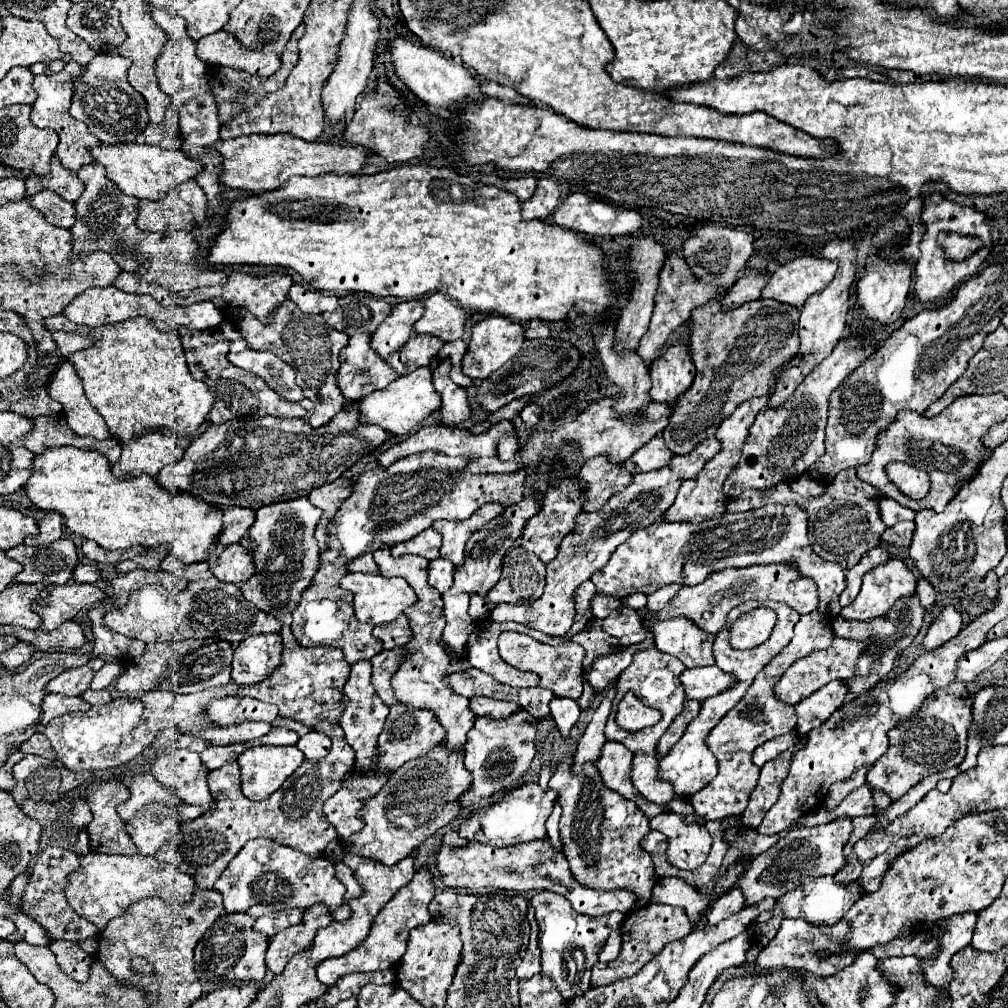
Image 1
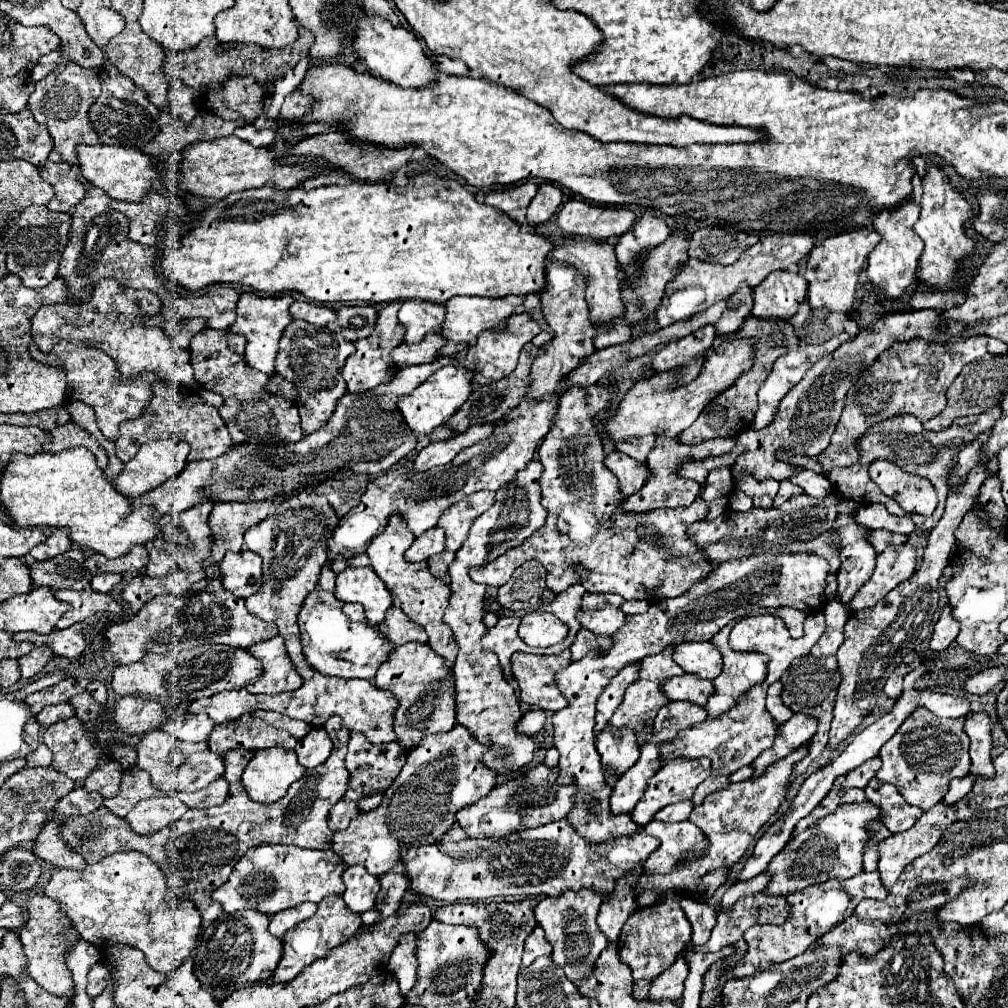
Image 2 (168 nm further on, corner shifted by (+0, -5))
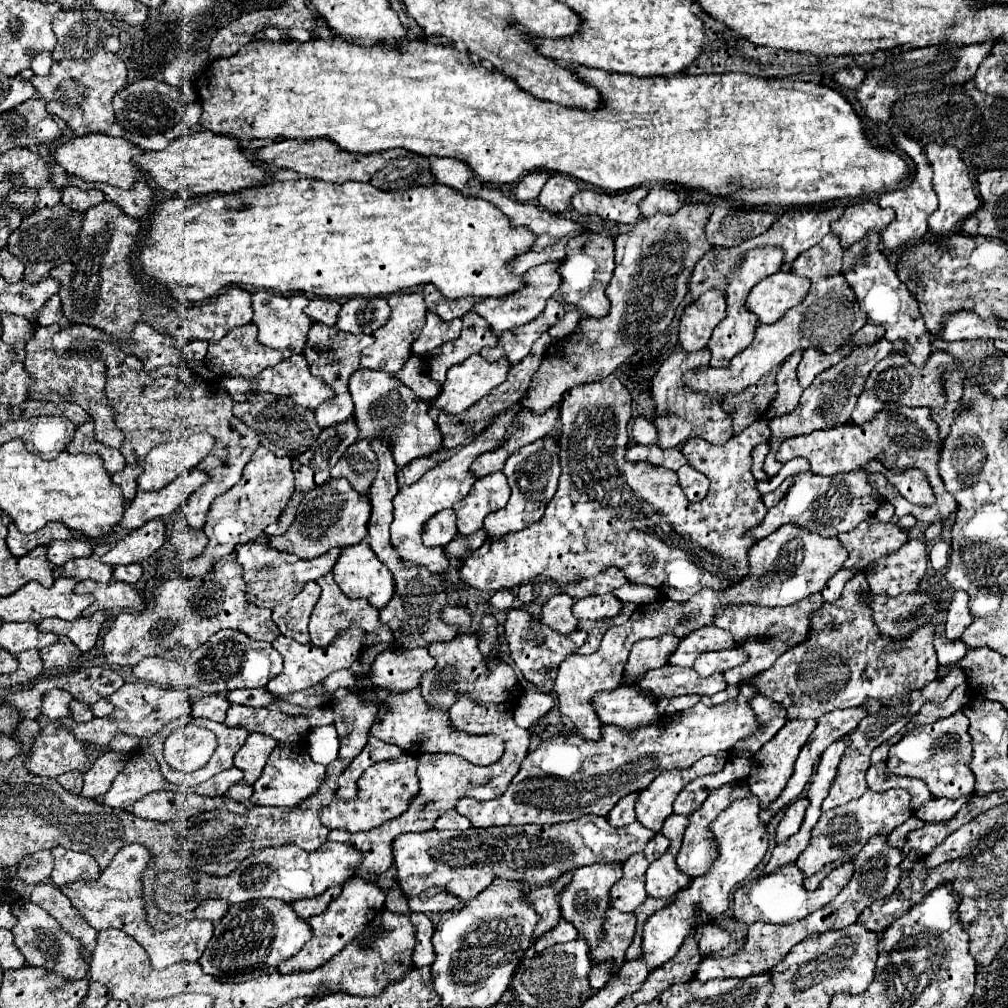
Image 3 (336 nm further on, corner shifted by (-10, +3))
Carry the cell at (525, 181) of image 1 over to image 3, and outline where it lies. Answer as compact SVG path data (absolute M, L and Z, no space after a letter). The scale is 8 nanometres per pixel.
M533 171L529 175L525 175L517 187L515 187L515 199L521 203L531 203L537 199L537 195L541 193L543 185L547 183L549 173L547 171Z

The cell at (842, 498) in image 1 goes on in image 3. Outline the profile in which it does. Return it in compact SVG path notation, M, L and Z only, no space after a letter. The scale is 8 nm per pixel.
M859 571L845 583L843 595L835 603L823 605L813 613L809 639L783 653L773 665L773 671L749 681L757 685L765 697L785 705L789 719L823 717L833 709L859 707L865 697L891 699L921 689L937 677L939 663L933 647L933 625L917 629L905 645L893 645L889 653L889 641L877 637L865 591L869 595L869 581L865 571Z

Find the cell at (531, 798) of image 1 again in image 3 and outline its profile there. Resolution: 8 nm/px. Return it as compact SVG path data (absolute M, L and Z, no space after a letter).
M749 683L739 689L737 699L713 707L697 703L675 717L661 717L657 725L641 729L637 737L625 737L619 729L603 727L601 741L581 741L577 733L547 739L525 757L519 773L501 797L491 801L461 799L455 809L465 815L473 827L503 825L503 821L513 825L553 825L573 821L587 813L607 817L621 797L645 789L661 771L685 769L689 763L695 763L705 755L733 749L735 743L759 731L761 723L751 707L751 701L759 691Z

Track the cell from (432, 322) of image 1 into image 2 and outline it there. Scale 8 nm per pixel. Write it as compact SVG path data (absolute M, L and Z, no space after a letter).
M509 295L501 299L487 299L487 297L453 297L445 303L447 317L443 321L443 337L455 343L467 343L473 345L479 337L479 333L491 329L491 331L503 331L507 319L517 311L519 305L525 303L525 297Z

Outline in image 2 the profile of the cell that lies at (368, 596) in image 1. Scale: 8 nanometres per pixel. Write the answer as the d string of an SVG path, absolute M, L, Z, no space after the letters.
M351 567L339 573L335 597L347 603L361 603L371 625L379 625L385 619L385 611L391 607L389 589L371 567Z

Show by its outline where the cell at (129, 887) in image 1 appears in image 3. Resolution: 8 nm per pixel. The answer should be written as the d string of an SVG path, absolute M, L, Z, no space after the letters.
M129 843L123 849L119 849L119 853L109 863L109 867L103 869L95 881L79 879L61 885L59 889L69 897L69 901L79 909L79 913L95 931L105 931L115 927L131 935L141 947L147 949L151 965L155 969L165 969L181 961L197 961L205 951L209 939L213 937L213 923L209 919L181 919L175 927L167 931L155 931L147 923L147 911L143 905L145 903L143 883L141 883L145 871L149 869L149 863L153 863L153 853L141 843Z

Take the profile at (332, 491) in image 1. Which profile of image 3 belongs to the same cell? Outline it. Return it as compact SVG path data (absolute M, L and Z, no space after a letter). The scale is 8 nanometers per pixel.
M355 441L331 469L331 477L345 477L361 495L369 493L369 485L377 475L377 459L369 441Z

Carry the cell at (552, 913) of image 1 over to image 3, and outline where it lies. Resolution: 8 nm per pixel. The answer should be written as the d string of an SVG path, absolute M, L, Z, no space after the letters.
M589 865L589 869L575 869L573 879L569 885L565 885L565 889L557 895L557 903L561 907L561 917L565 921L569 921L575 929L577 935L583 937L589 945L589 949L593 949L595 945L599 945L603 941L603 921L605 921L605 909L609 907L609 889L621 879L621 865Z

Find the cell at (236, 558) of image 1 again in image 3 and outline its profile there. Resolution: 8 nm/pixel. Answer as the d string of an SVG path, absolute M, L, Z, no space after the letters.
M249 541L245 545L237 545L235 553L237 553L237 561L243 567L243 579L247 583L249 601L255 601L255 605L259 605L259 607L273 609L279 603L291 601L307 581L315 581L315 579L327 575L333 569L337 557L341 555L341 547L333 547L323 557L317 557L311 561L301 561L295 555L275 551L259 541Z

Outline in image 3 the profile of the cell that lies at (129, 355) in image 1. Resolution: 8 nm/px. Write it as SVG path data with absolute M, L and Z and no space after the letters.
M57 324L51 327L37 327L33 337L27 341L27 357L25 357L25 369L35 379L29 399L39 401L73 401L81 405L93 419L95 419L95 437L97 441L103 441L109 447L119 449L123 443L121 429L115 425L115 409L111 407L111 401L105 395L105 381L107 381L107 369L105 361L89 355L89 353L69 353L69 355L57 355L51 339L61 328Z

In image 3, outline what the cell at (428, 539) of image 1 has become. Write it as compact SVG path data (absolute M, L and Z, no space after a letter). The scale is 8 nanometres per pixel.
M443 509L433 515L423 529L423 545L425 547L445 547L457 535L455 513L453 509Z

